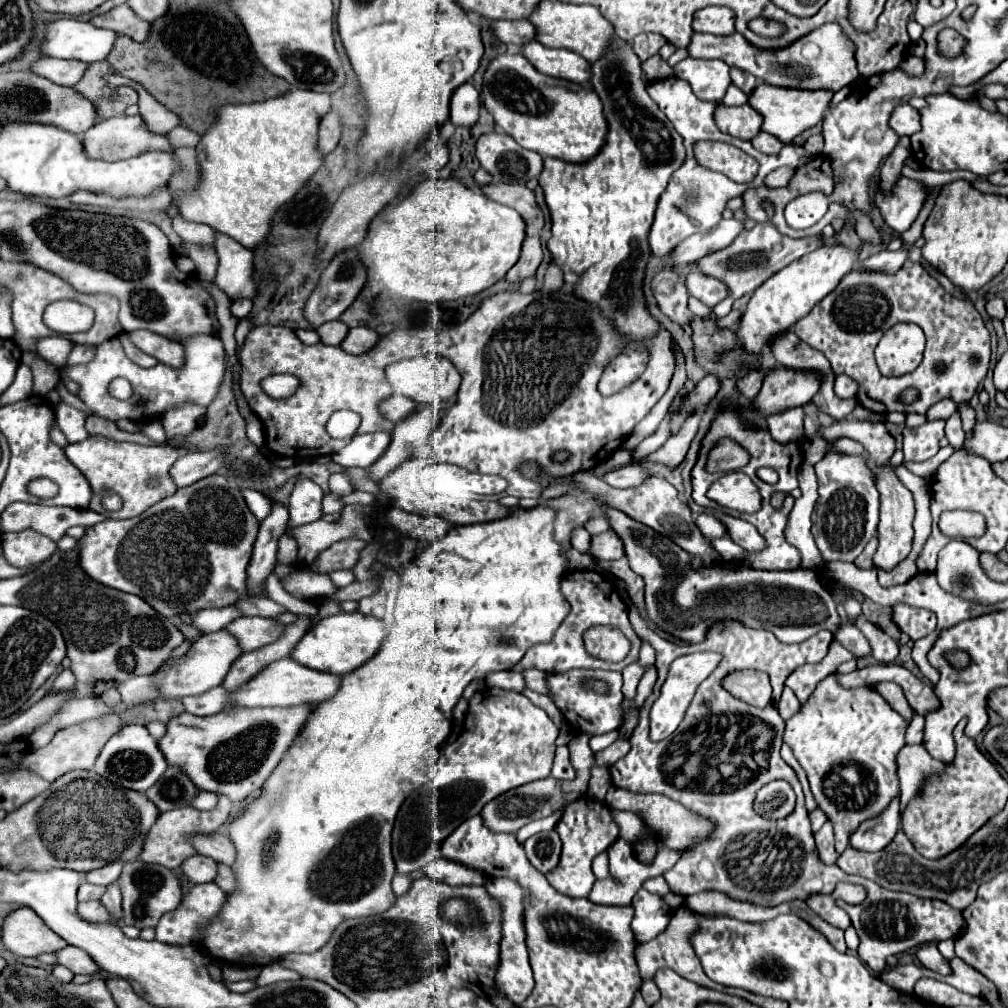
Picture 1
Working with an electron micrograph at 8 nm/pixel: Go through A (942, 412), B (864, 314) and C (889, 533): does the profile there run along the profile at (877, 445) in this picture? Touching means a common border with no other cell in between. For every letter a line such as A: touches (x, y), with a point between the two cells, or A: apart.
A: apart
B: touches (863, 406)
C: touches (886, 462)

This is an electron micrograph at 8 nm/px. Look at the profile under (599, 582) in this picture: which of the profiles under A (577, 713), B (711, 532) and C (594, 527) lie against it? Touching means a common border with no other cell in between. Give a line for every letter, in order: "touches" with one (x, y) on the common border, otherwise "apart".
A: touches (584, 668)
B: apart
C: apart

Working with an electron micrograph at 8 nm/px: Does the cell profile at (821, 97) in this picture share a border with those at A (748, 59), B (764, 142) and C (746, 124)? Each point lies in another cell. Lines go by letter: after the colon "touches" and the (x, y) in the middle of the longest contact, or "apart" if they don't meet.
A: touches (796, 88)
B: touches (774, 135)
C: touches (758, 113)

